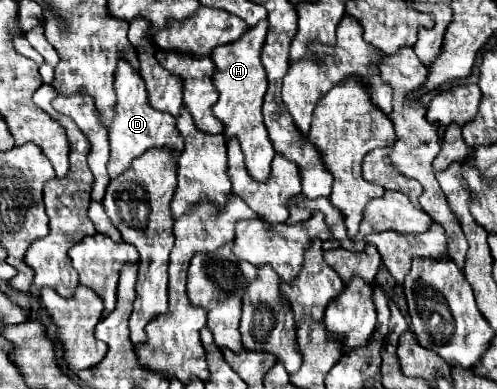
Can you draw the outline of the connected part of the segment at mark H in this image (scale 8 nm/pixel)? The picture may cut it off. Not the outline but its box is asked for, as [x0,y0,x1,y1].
[210,20,276,180]

